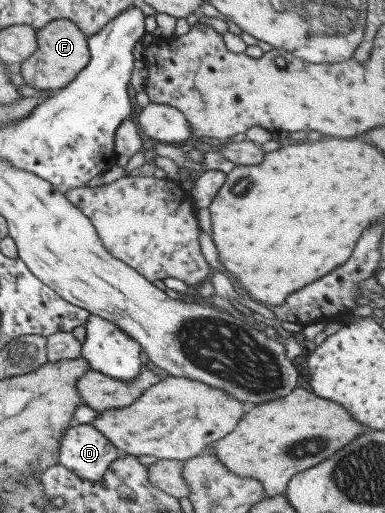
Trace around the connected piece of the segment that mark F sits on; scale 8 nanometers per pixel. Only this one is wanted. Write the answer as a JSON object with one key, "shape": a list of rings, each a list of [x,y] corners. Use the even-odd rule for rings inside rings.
{"shape":[[[56,19],[36,29],[35,52],[18,64],[17,69],[26,86],[38,91],[53,91],[66,87],[88,62],[87,37],[72,20]]]}

